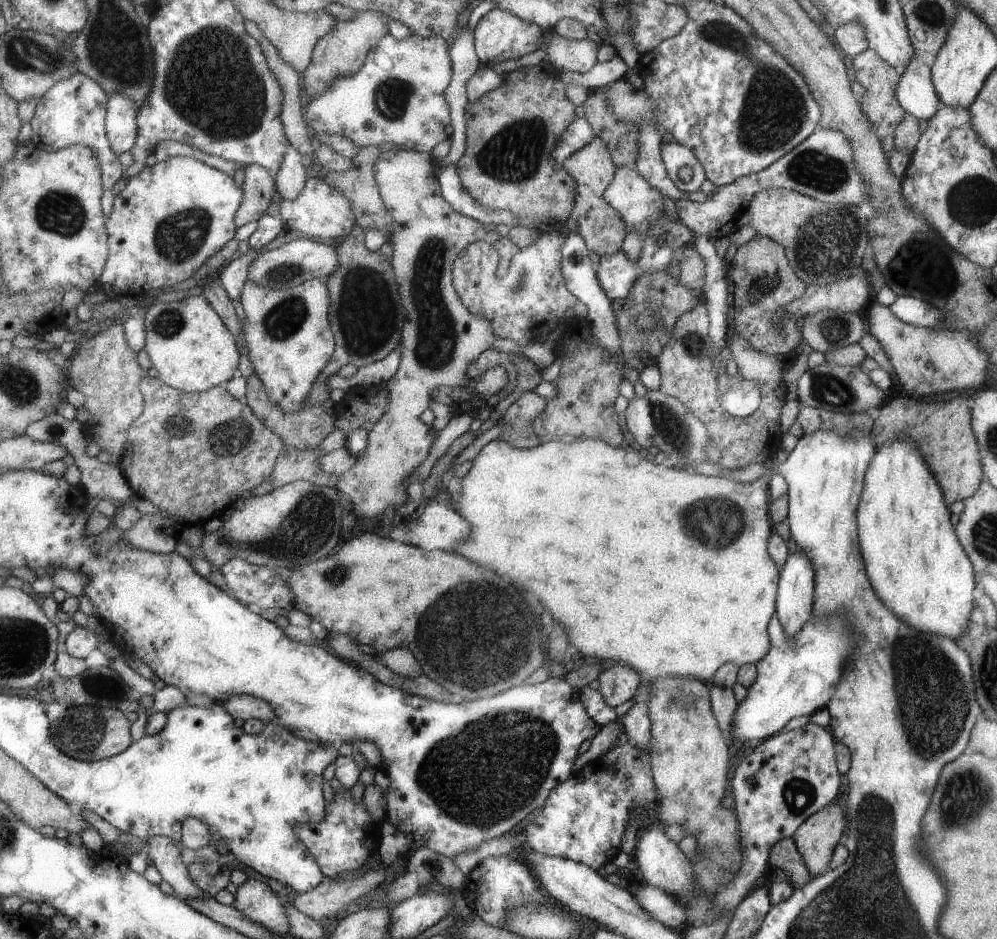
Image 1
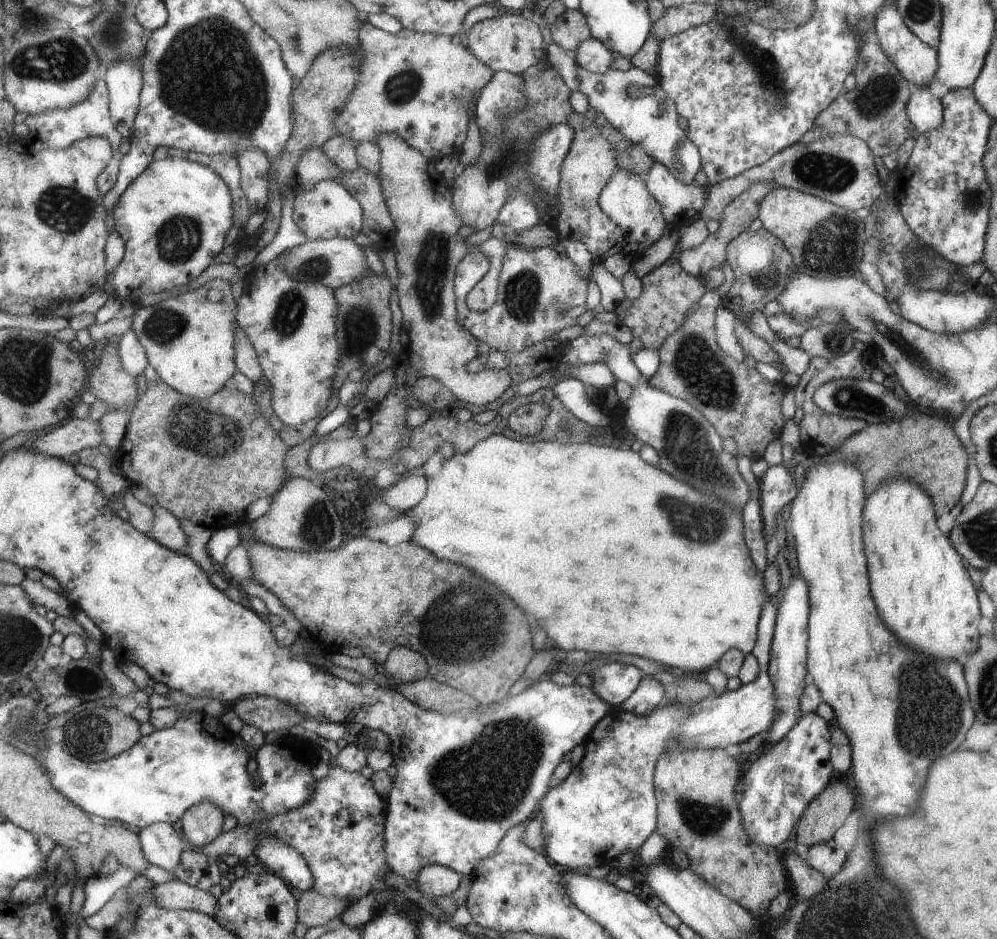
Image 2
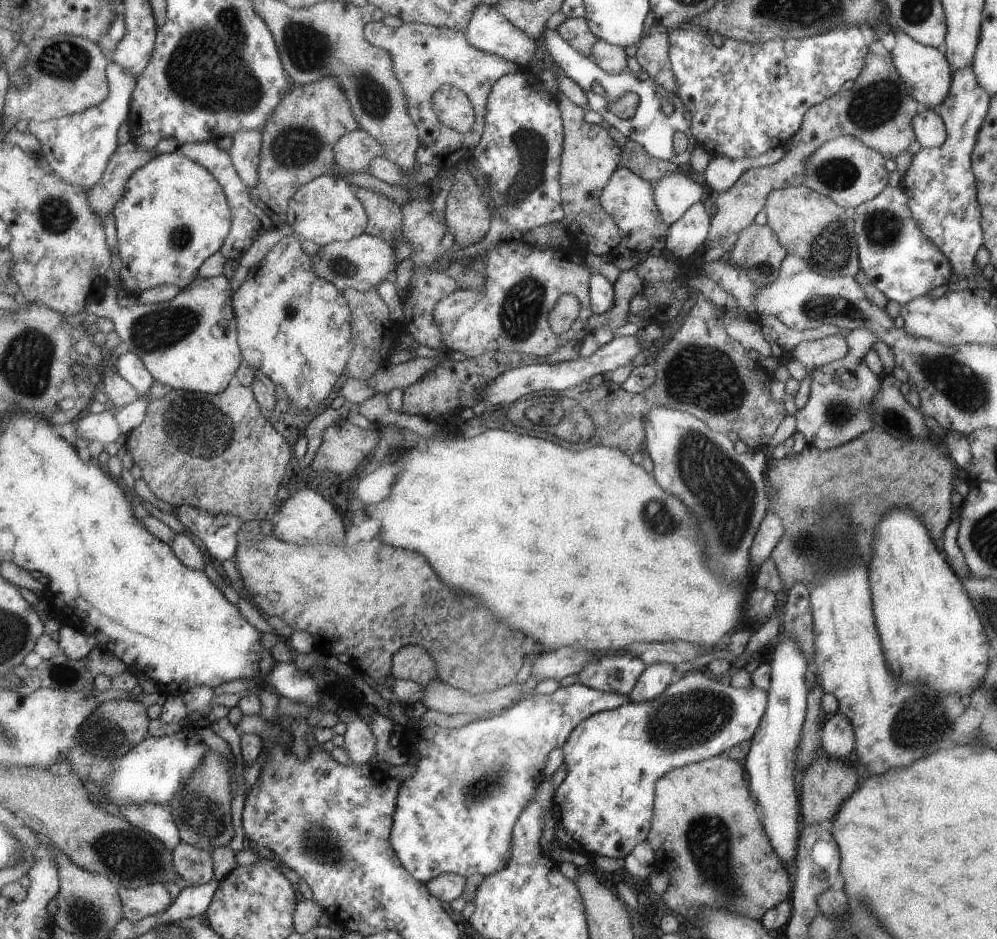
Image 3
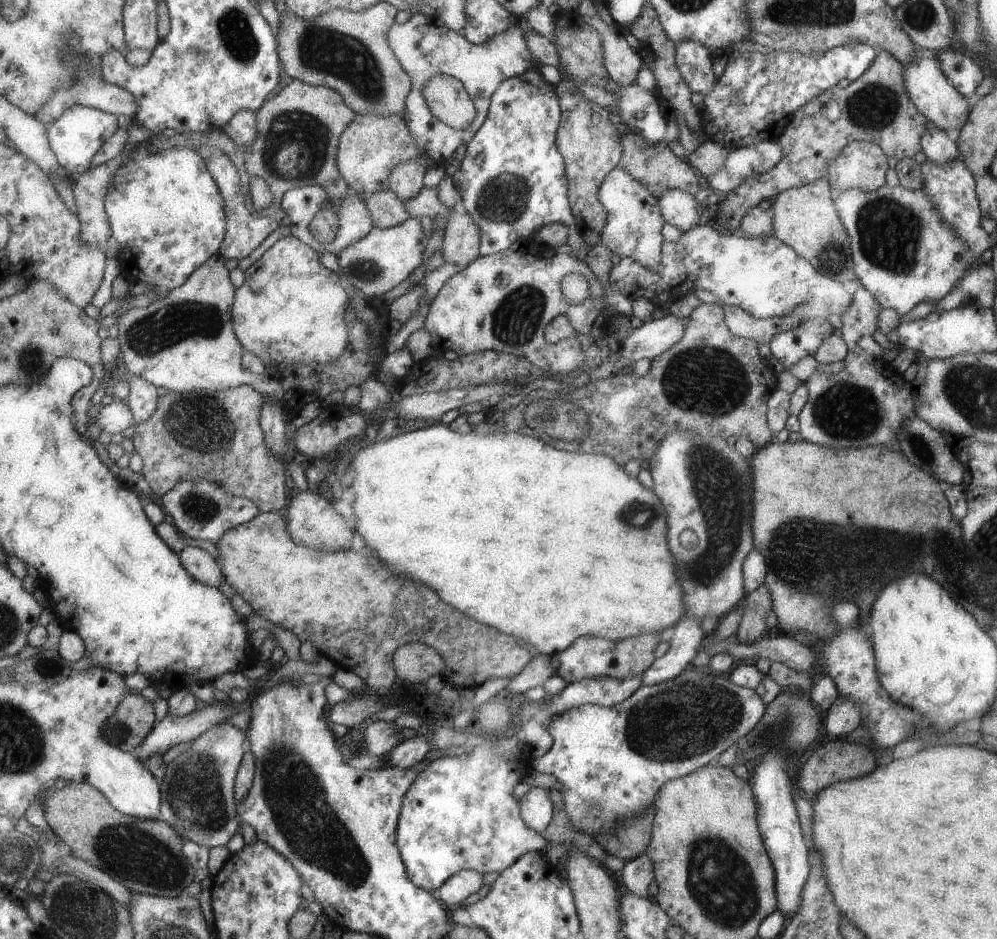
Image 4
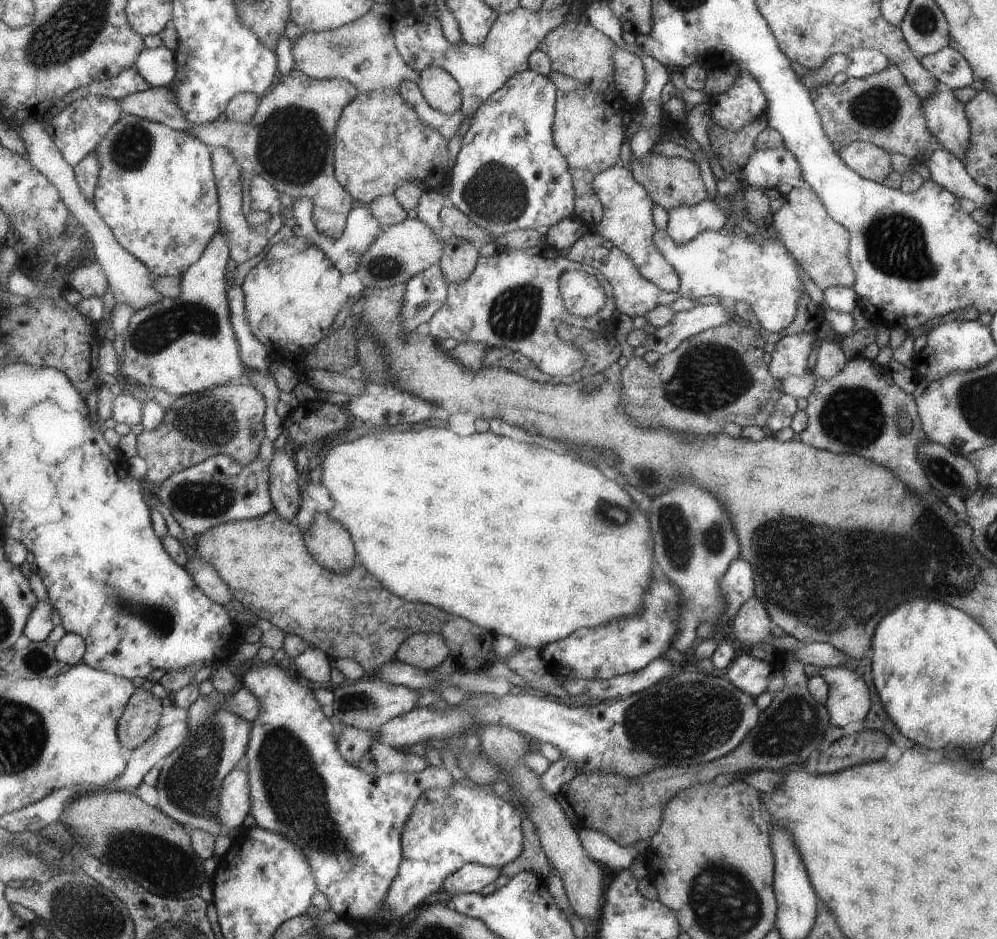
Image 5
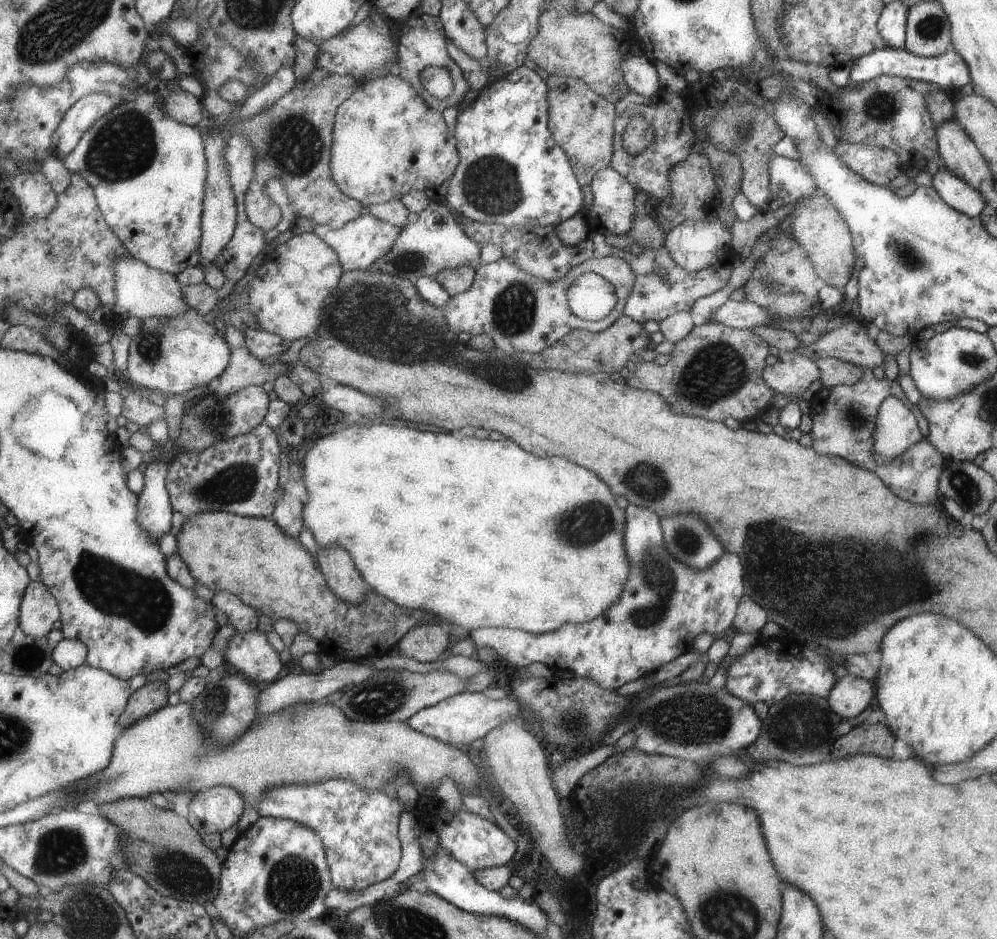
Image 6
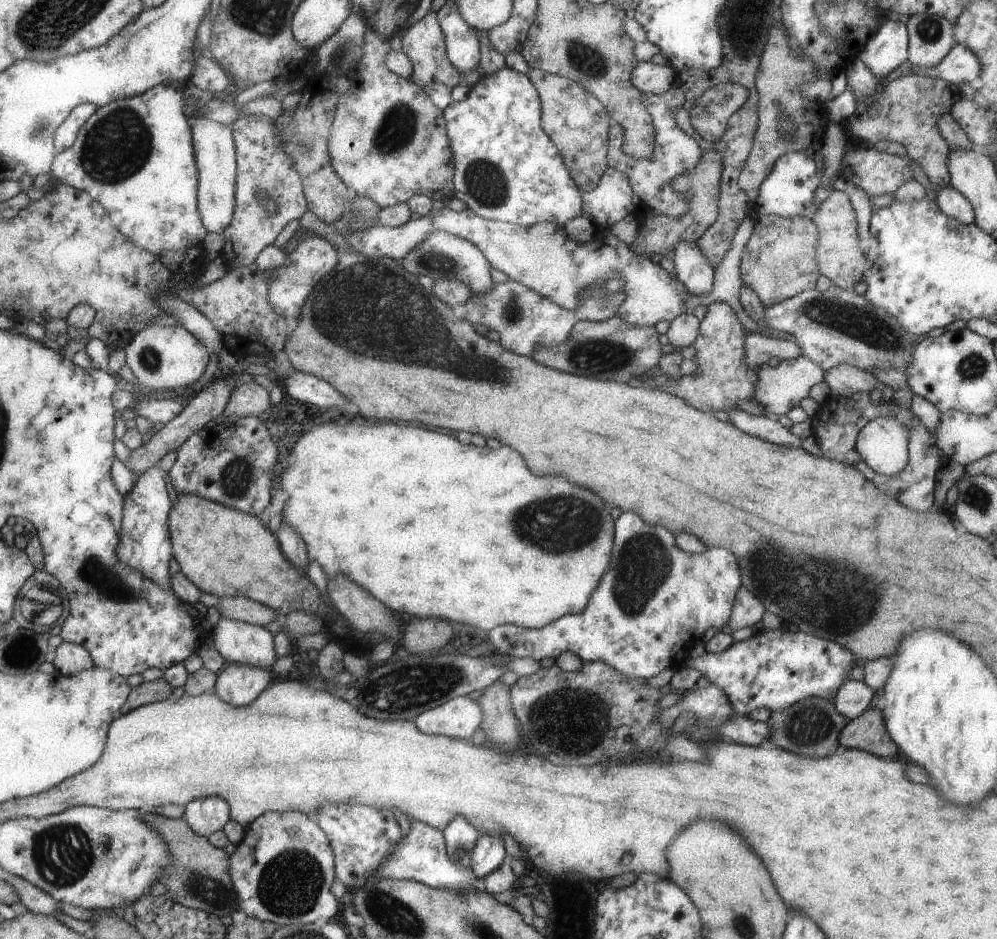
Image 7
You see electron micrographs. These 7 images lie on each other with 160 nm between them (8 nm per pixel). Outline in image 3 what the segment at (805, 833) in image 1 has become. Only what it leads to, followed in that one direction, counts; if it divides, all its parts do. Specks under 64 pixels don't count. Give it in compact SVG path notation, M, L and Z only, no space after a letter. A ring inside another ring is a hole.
M817 757L804 768L799 785L799 808L802 811L802 825L823 823L827 825L838 814L838 808L857 788L857 774L851 766L843 764L841 759Z

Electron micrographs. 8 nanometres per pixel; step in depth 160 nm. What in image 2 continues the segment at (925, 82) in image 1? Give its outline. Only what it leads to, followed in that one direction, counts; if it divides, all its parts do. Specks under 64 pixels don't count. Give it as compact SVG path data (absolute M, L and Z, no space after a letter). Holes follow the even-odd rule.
M928 86L912 87L910 98L906 102L906 113L910 123L920 134L936 129L942 121L940 98L933 96Z

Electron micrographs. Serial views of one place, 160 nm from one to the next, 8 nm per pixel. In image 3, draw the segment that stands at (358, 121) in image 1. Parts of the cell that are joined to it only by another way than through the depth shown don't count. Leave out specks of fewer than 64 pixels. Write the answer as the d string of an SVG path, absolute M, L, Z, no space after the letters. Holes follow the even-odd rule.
M377 21L367 24L365 35L371 44L383 46L390 50L394 61L394 71L404 88L408 111L418 128L419 148L417 158L421 165L435 165L441 170L456 166L459 160L471 160L475 147L485 130L486 100L489 98L491 87L501 79L503 75L515 72L519 66L506 58L501 58L493 53L481 52L476 49L468 39L466 31L458 31L452 28L439 28L423 23L403 23L399 28L391 28L385 21ZM445 85L453 85L463 89L473 101L475 107L475 126L466 133L457 132L449 128L438 119L438 112L434 110L434 94Z

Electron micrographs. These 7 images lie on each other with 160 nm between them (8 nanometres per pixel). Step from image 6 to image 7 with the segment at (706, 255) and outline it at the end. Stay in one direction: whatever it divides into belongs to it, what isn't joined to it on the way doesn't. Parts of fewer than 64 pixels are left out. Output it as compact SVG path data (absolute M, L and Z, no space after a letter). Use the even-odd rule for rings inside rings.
M679 241L670 255L674 275L678 276L679 282L686 286L689 293L706 295L713 288L713 262L705 256L696 241Z

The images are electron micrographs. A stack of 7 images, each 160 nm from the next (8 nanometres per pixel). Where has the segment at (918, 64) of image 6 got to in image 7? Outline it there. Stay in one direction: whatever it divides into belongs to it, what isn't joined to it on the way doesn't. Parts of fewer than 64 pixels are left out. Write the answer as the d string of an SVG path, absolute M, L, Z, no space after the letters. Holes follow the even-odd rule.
M955 43L939 64L931 68L913 67L915 75L943 79L955 87L979 77L981 69L977 55L959 43Z

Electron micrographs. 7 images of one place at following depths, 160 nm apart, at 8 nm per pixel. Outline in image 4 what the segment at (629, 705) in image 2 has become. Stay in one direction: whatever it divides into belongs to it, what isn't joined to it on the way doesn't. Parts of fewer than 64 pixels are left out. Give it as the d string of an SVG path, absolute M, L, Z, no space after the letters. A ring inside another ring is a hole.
M672 431L664 436L661 444L656 450L655 456L647 461L648 469L650 470L652 478L651 489L654 492L654 495L660 500L663 508L665 508L667 516L667 544L673 556L675 576L677 576L678 583L682 588L682 604L685 605L686 614L683 615L682 618L679 618L678 622L671 627L673 634L668 641L667 652L665 652L663 656L657 657L654 662L650 664L650 667L642 672L642 685L652 685L669 679L674 679L683 669L690 667L691 660L698 653L698 648L702 642L702 638L705 636L705 633L700 627L700 620L703 617L717 617L718 619L721 619L725 616L727 611L730 611L733 607L737 606L744 598L746 592L744 588L744 580L742 579L742 564L754 546L752 530L749 528L749 524L751 524L751 504L749 504L749 502L751 502L751 492L754 490L753 473L750 471L750 462L748 458L741 456L741 454L737 454L737 452L733 450L733 446L728 446L720 436L695 435L688 431Z

